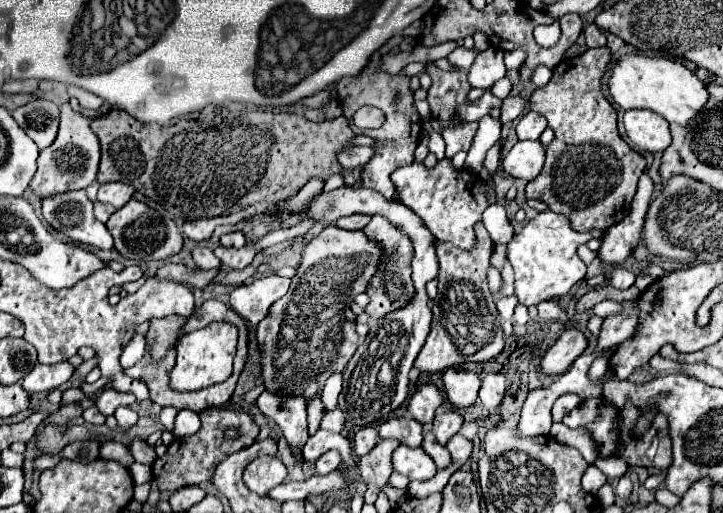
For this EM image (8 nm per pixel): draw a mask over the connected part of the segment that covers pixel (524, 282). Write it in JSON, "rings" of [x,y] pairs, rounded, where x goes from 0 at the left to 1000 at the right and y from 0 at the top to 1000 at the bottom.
{"rings":[[[762,411],[743,415],[726,442],[701,474],[701,503],[712,538],[712,577],[721,595],[746,595],[754,583],[779,579],[798,548],[809,540],[812,517],[801,505],[798,481],[826,462],[826,454],[798,454],[790,446],[781,419]]]}

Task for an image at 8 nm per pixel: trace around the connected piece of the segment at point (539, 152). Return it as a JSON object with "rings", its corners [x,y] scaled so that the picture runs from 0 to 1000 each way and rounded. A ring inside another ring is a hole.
{"rings":[[[715,275],[696,306],[696,333],[712,349],[734,353],[748,337],[751,314],[754,287],[746,275]]]}

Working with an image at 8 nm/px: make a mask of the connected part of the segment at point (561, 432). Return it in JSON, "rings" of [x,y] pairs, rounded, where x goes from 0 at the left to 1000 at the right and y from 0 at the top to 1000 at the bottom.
{"rings":[[[773,823],[763,828],[761,850],[777,865],[799,875],[815,904],[820,904],[826,895],[824,864],[811,836],[790,836]]]}

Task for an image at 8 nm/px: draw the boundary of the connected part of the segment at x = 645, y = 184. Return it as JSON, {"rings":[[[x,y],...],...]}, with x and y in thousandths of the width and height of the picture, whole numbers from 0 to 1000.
{"rings":[[[889,337],[870,419],[853,439],[842,442],[842,450],[834,462],[834,478],[826,497],[834,505],[837,517],[862,513],[867,501],[873,501],[873,481],[884,474],[887,442],[900,396],[900,376],[903,376],[903,353],[895,337]]]}

